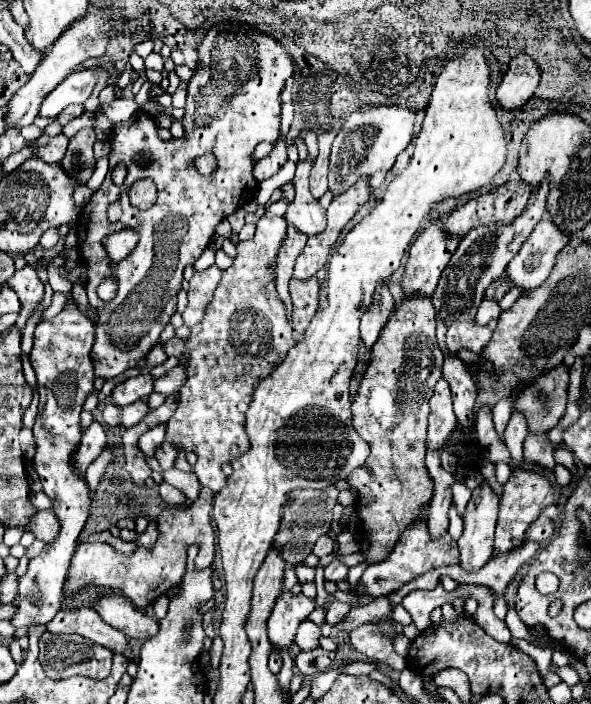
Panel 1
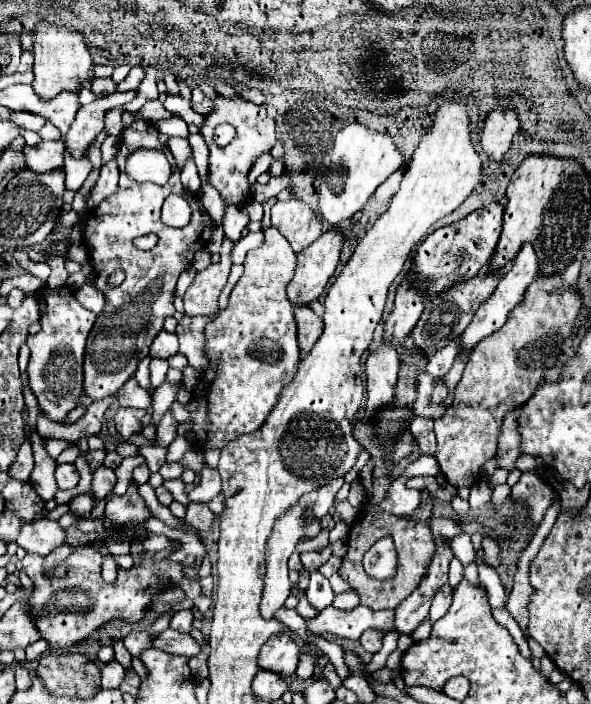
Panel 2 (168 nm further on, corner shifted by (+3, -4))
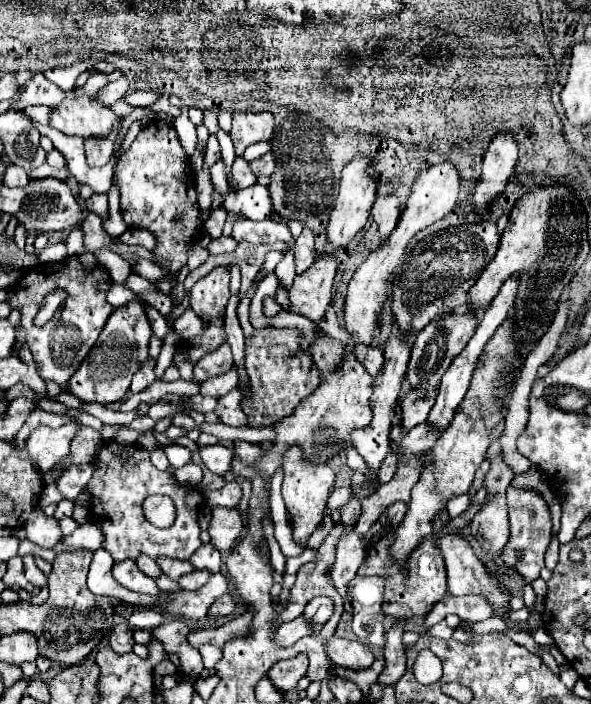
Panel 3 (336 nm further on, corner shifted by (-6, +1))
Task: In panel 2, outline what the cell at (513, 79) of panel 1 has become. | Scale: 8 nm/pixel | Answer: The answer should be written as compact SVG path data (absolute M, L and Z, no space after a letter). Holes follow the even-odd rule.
M504 105L496 107L488 113L484 131L482 131L482 147L496 163L502 163L504 153L508 151L512 137L518 133L520 121L516 109L508 109Z

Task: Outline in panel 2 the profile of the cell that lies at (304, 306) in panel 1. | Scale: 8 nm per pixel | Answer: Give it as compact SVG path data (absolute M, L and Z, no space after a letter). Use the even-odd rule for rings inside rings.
M296 307L296 323L298 323L298 343L300 351L308 353L314 341L322 333L322 319L312 311L312 307Z

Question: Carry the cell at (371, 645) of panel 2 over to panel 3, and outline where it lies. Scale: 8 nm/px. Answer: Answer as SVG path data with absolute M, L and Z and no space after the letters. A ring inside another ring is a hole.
M391 628L387 634L387 644L385 644L385 668L377 678L379 686L393 686L405 672L405 648L401 644L403 630L401 628Z

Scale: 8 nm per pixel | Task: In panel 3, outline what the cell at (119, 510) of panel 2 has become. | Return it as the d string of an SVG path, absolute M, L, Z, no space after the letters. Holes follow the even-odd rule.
M113 440L107 442L93 462L93 478L83 488L91 500L91 514L95 524L99 524L105 542L103 548L111 552L117 562L123 560L137 560L141 554L147 554L153 560L159 558L175 558L175 560L189 560L191 554L201 546L199 534L199 508L205 504L203 492L195 486L181 486L177 478L169 472L169 480L163 472L155 470L149 460L149 452L137 448L137 444L123 446ZM153 494L169 494L177 508L177 520L169 530L159 530L157 526L149 524L143 516L143 502L147 496Z

